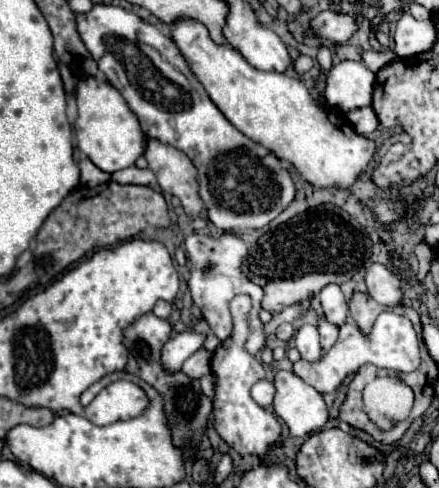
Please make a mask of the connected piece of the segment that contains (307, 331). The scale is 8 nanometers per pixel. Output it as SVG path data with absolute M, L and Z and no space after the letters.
M304 325L294 335L294 345L300 351L302 359L318 361L322 357L322 347L318 339L318 329L314 325Z

